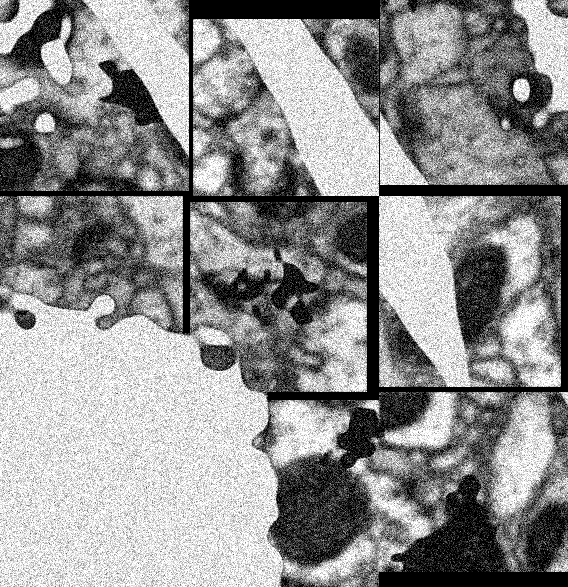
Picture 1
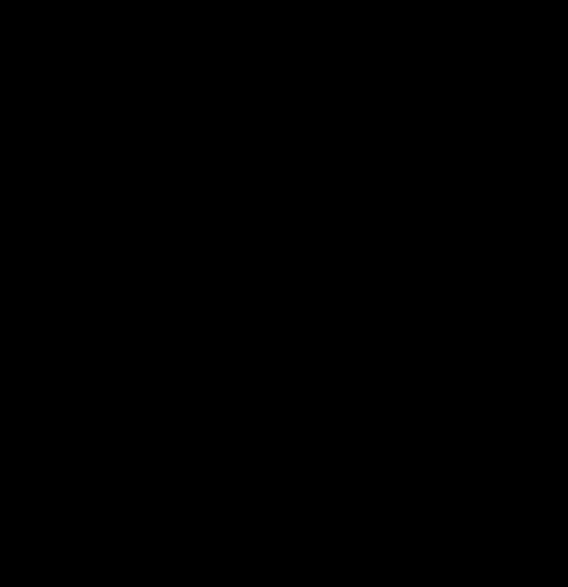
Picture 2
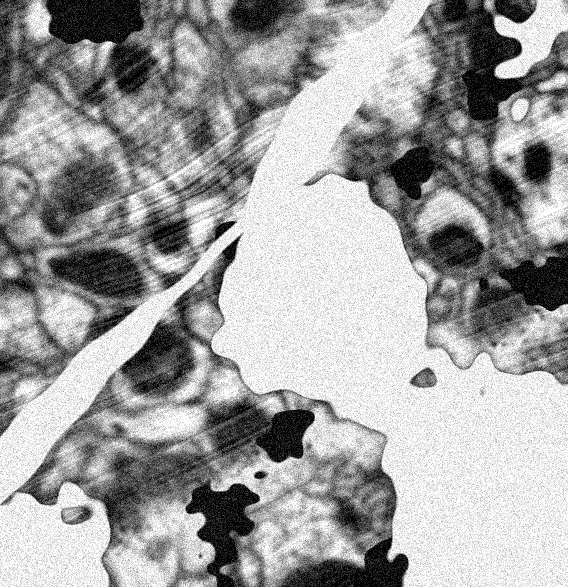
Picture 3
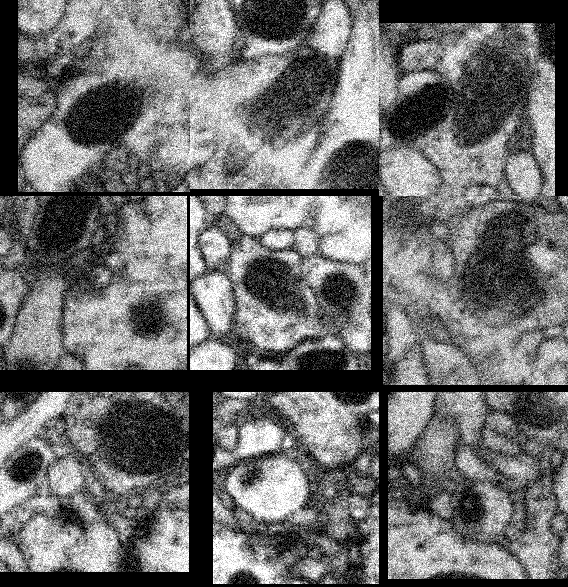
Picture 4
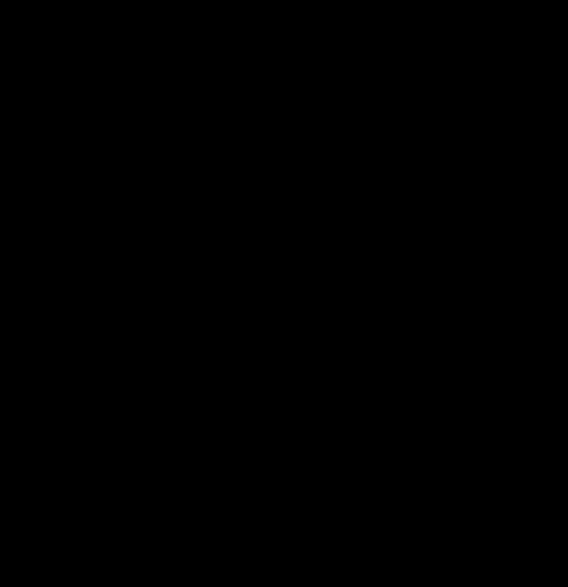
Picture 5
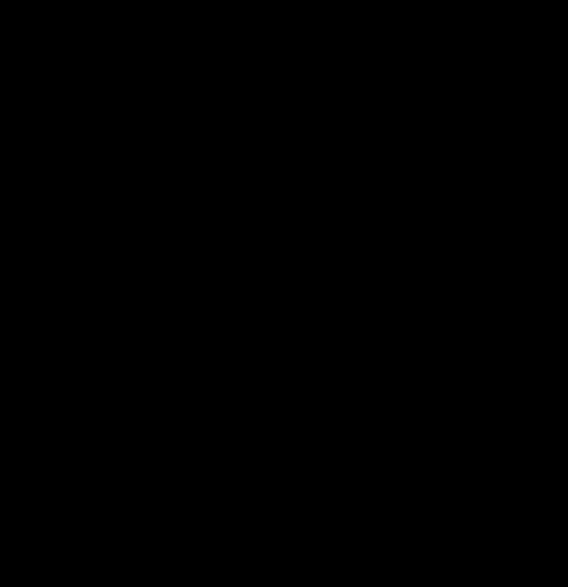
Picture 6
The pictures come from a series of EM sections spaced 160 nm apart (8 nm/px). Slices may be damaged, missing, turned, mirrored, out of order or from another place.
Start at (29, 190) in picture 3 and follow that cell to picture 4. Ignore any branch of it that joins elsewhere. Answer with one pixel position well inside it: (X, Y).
(490, 77)

